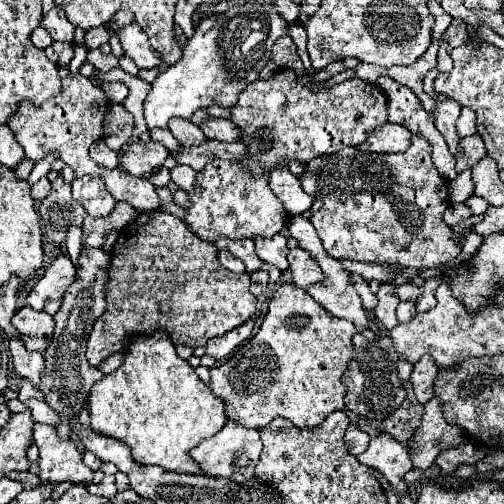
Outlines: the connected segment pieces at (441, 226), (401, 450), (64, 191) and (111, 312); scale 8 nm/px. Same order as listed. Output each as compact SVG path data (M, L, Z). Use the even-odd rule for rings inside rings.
M412 135L412 145L404 153L364 153L356 147L344 147L334 155L324 155L304 163L304 173L300 175L302 189L322 199L322 209L310 217L310 223L316 227L318 237L330 257L350 259L350 261L366 261L380 265L400 264L403 267L430 269L442 263L450 263L460 253L460 243L452 239L452 227L448 227L442 219L448 195L446 181L438 175L436 181L426 181L426 171L422 171L422 163L432 163L430 143L422 139L422 135Z
M380 433L378 437L374 437L368 445L368 451L362 453L358 461L366 467L378 469L390 481L396 493L408 493L408 485L402 481L402 477L412 469L410 451L390 433Z
M60 175L52 181L50 195L40 205L40 221L46 233L46 239L54 245L62 245L66 241L66 231L70 227L80 227L86 217L84 207L72 197L70 183L66 183Z
M156 209L140 213L132 223L128 223L112 249L112 261L108 269L110 281L106 283L106 311L98 317L92 327L86 359L92 367L98 367L110 355L124 351L130 341L138 335L154 335L156 331L166 331L174 345L182 343L188 347L202 347L208 339L218 337L226 331L252 319L258 299L250 293L250 275L238 275L224 269L218 261L218 249L214 243L198 239L182 219Z

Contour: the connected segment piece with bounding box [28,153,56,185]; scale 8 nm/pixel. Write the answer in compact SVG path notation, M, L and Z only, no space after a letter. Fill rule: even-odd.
M54 153L46 155L44 159L40 159L40 161L34 165L34 169L32 169L30 177L28 177L28 183L30 183L30 185L34 185L40 177L44 177L44 175L50 171L50 163L52 163L54 159L56 159L56 155L54 155Z

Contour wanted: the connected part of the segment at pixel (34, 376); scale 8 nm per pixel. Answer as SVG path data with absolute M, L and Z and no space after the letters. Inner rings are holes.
M10 339L10 353L14 361L14 369L30 379L34 385L40 385L40 371L44 369L44 357L42 353L28 351L20 339Z

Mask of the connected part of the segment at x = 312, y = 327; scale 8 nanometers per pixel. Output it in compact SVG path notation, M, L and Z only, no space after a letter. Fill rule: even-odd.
M282 283L270 299L258 333L234 351L220 367L210 369L208 387L224 401L228 419L262 429L274 417L286 417L296 427L316 427L328 413L344 409L342 375L354 357L354 323L330 315L318 301L294 283Z

